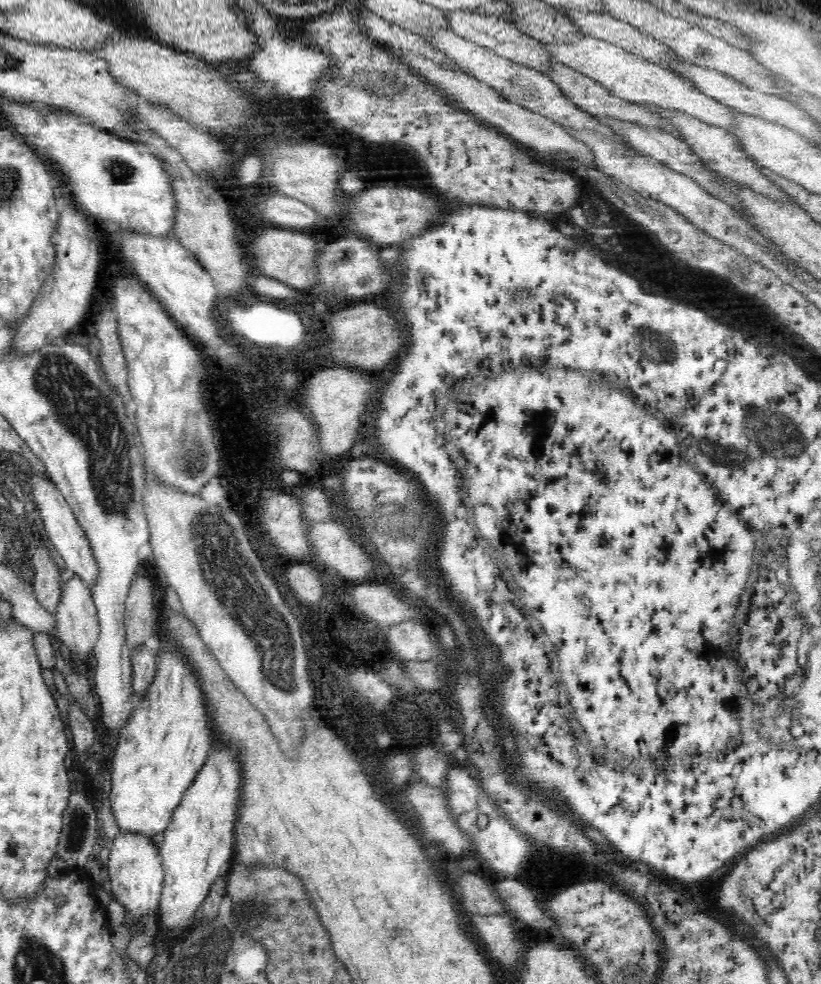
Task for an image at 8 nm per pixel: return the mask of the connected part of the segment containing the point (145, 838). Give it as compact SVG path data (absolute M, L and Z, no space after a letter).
M122 829L110 844L108 856L108 876L111 890L116 899L138 922L152 910L158 910L164 884L164 865L161 849L154 844L152 837L144 831L124 831Z

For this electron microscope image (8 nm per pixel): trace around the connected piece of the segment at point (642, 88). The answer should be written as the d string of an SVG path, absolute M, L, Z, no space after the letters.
M584 36L576 45L566 47L558 44L547 44L547 50L566 65L604 85L609 92L618 98L641 106L653 106L664 111L680 112L696 118L708 126L723 128L729 133L738 130L737 112L712 95L708 95L694 87L693 82L680 78L672 70L648 62L636 54L631 54L604 40Z

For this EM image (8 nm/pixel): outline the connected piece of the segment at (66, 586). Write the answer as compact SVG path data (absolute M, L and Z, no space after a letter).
M74 574L70 580L63 584L60 605L54 613L56 615L59 642L70 650L72 660L86 664L86 660L94 652L95 644L99 637L99 618L90 586L82 581L82 578Z

